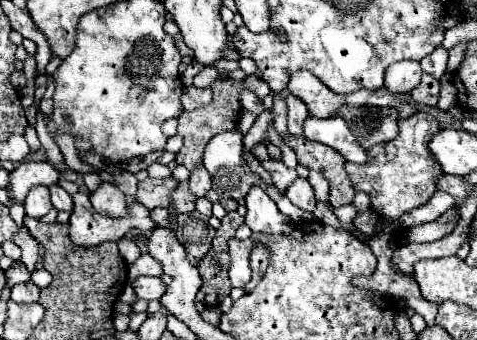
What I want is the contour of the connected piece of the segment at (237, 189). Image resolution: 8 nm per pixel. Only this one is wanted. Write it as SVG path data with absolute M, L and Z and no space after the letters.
M239 129L219 133L219 135L215 135L215 137L207 143L205 155L203 155L203 163L205 163L205 169L209 171L209 175L211 175L211 179L213 179L213 189L215 189L219 195L239 201L239 199L243 199L243 197L249 193L249 189L251 189L253 185L259 185L259 187L265 189L265 193L275 201L279 210L290 217L294 222L312 221L314 219L312 213L299 208L298 214L293 214L295 207L289 199L287 199L285 195L281 195L275 186L265 185L257 175L253 175L251 169L245 165L245 161L243 161L243 157L241 157L241 151L243 151L243 135L239 133Z

